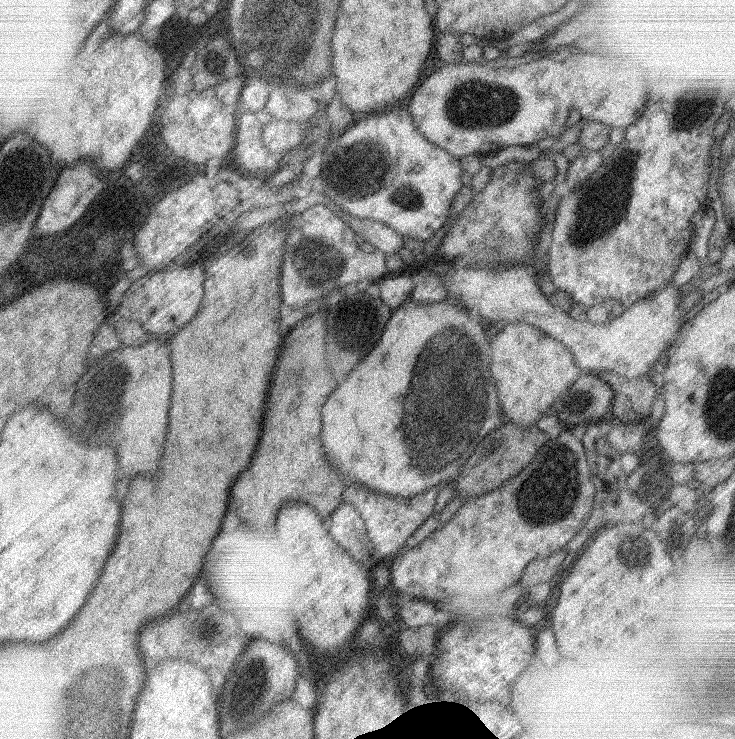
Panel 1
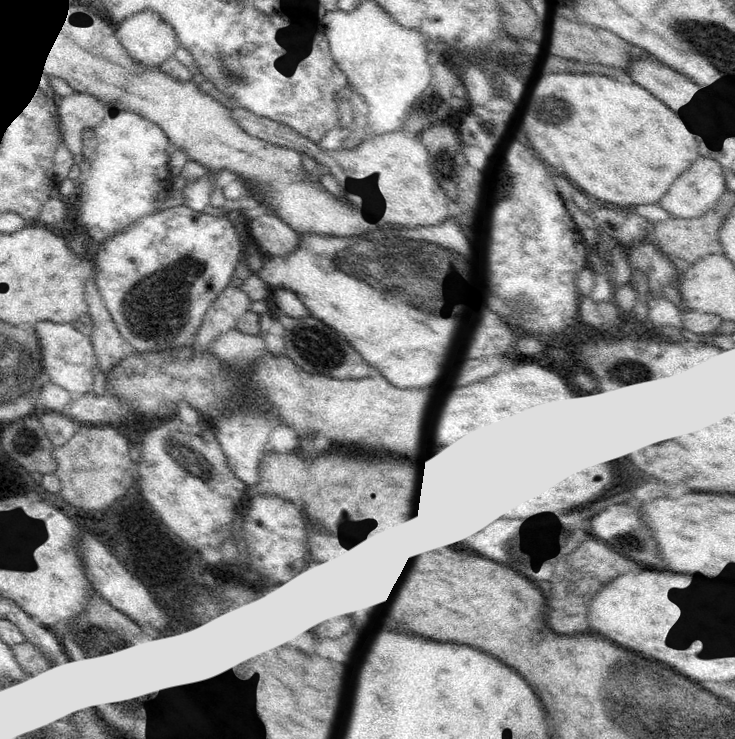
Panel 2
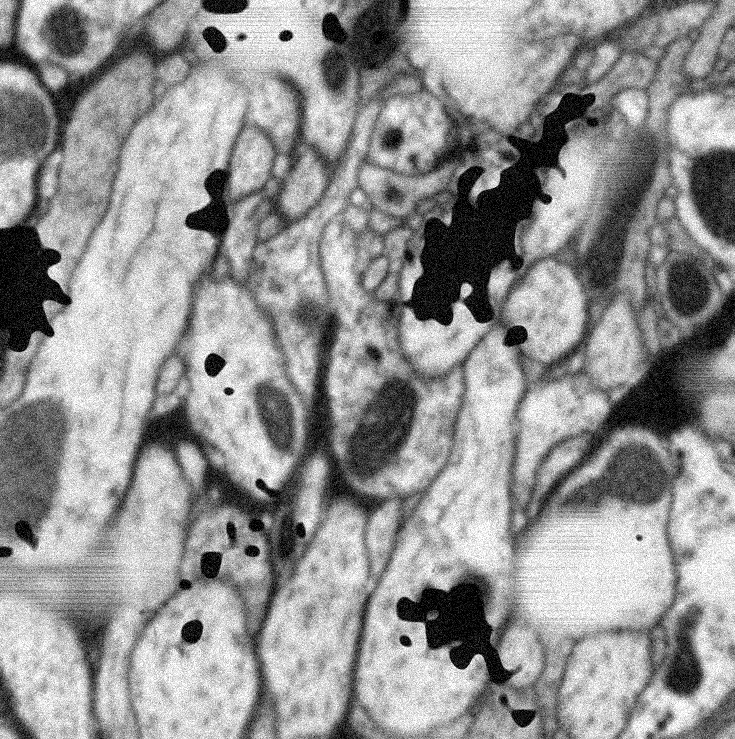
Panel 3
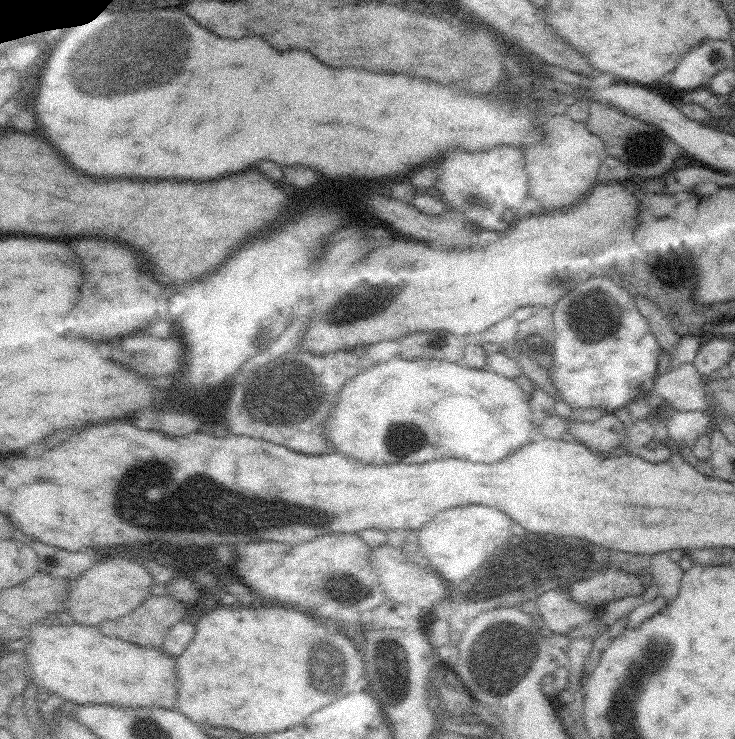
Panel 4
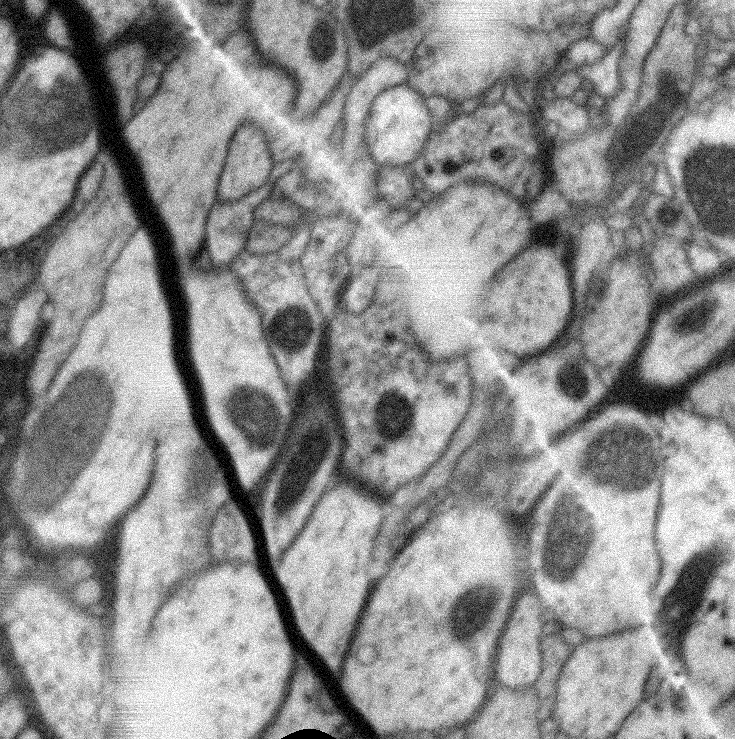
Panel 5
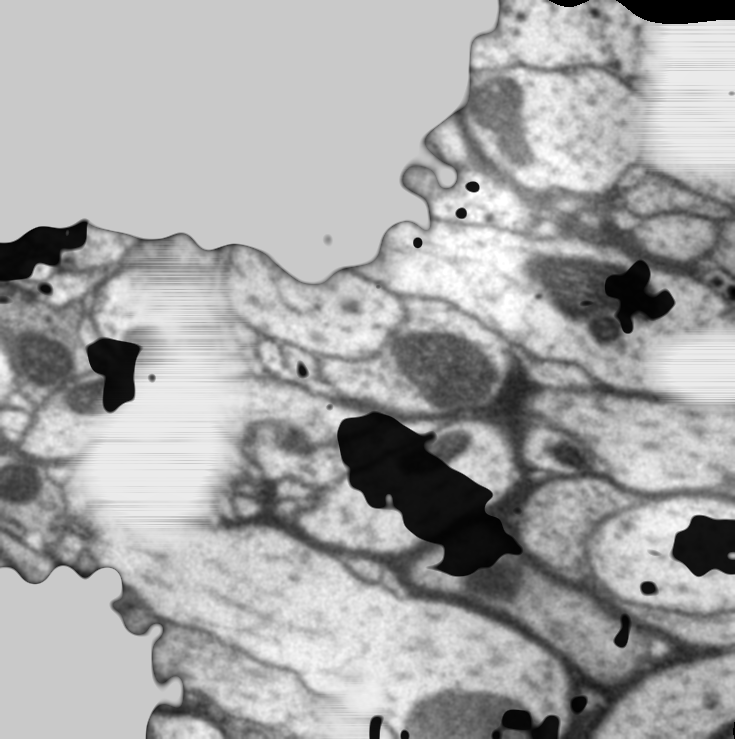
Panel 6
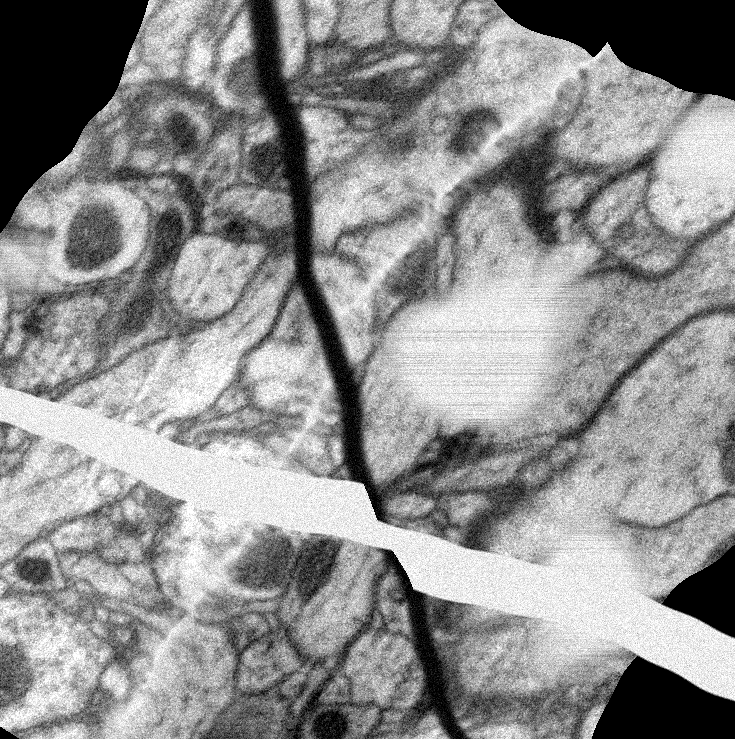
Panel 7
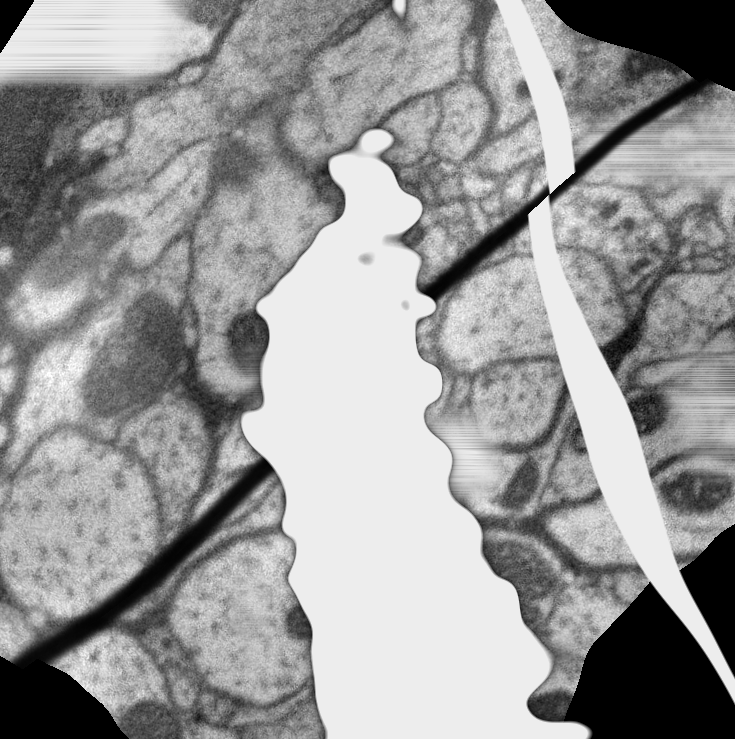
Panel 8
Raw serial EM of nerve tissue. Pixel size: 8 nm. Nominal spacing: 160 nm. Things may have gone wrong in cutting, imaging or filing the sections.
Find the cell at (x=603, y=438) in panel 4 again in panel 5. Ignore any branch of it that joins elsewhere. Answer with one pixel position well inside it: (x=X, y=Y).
(x=469, y=67)

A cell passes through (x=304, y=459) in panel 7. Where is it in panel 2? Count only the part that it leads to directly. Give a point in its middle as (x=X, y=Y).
(x=233, y=302)

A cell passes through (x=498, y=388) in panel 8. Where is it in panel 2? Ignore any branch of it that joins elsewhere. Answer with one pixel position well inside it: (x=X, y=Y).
(x=387, y=178)

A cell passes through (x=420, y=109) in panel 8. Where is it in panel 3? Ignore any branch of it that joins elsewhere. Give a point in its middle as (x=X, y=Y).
(x=251, y=167)

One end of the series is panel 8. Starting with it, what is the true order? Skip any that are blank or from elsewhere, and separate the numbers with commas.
8, 5, 3, 6, 4, 7, 2, 1

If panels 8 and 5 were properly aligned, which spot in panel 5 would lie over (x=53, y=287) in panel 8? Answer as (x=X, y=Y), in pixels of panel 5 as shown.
(x=84, y=454)

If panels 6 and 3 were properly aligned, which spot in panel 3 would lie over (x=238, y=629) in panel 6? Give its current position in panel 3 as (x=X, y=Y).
(x=105, y=247)

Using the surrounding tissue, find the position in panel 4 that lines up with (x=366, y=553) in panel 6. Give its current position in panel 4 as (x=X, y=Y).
(x=301, y=197)

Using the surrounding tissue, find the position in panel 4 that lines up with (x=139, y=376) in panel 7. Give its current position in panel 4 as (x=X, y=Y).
(x=571, y=509)

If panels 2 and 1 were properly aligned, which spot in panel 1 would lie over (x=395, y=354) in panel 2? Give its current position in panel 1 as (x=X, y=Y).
(x=366, y=381)

